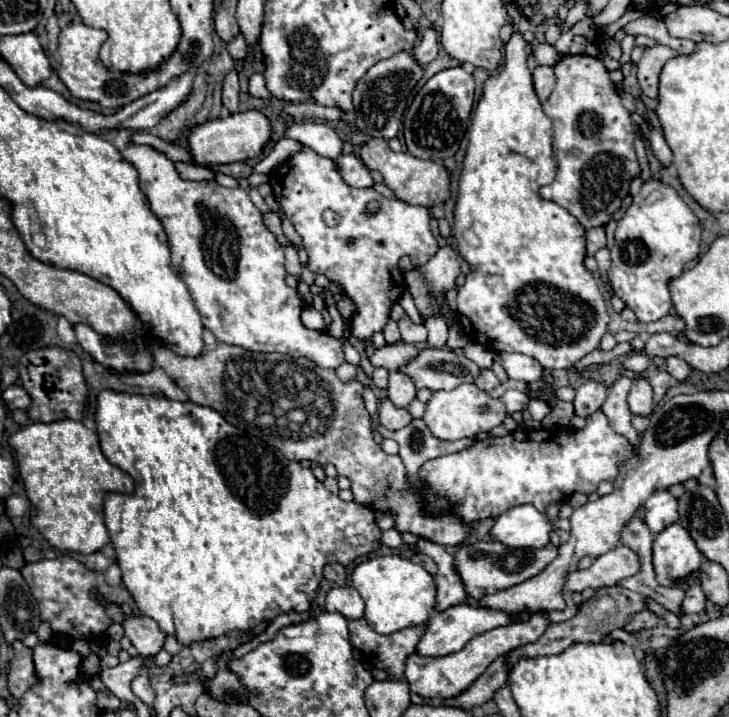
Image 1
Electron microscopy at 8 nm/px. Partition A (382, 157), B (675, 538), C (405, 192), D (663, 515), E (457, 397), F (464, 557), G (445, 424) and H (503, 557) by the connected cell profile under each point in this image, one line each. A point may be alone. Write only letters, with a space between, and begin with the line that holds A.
A C
B
D
E G
F H

